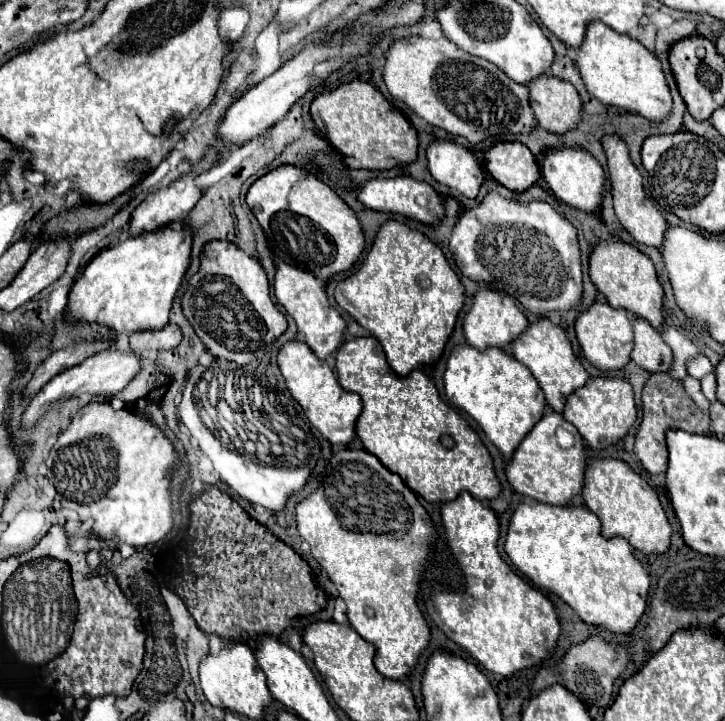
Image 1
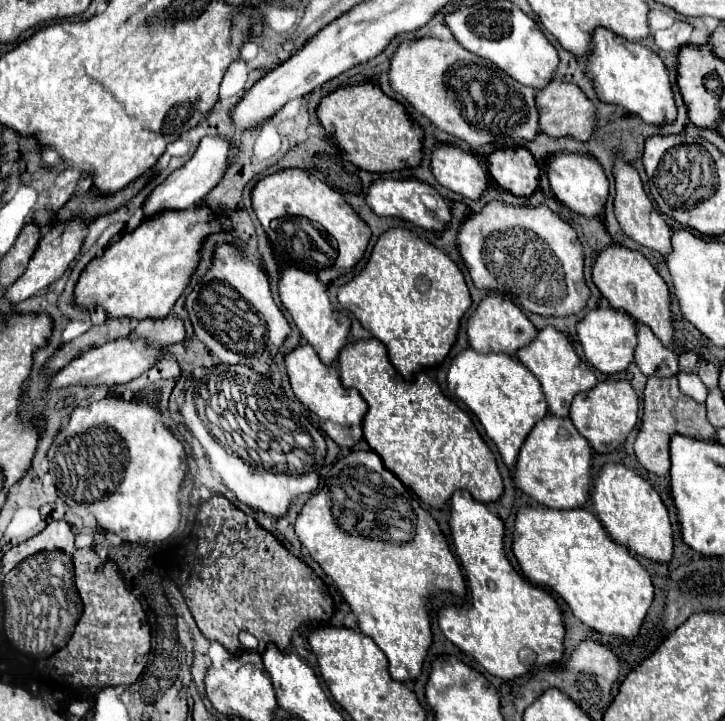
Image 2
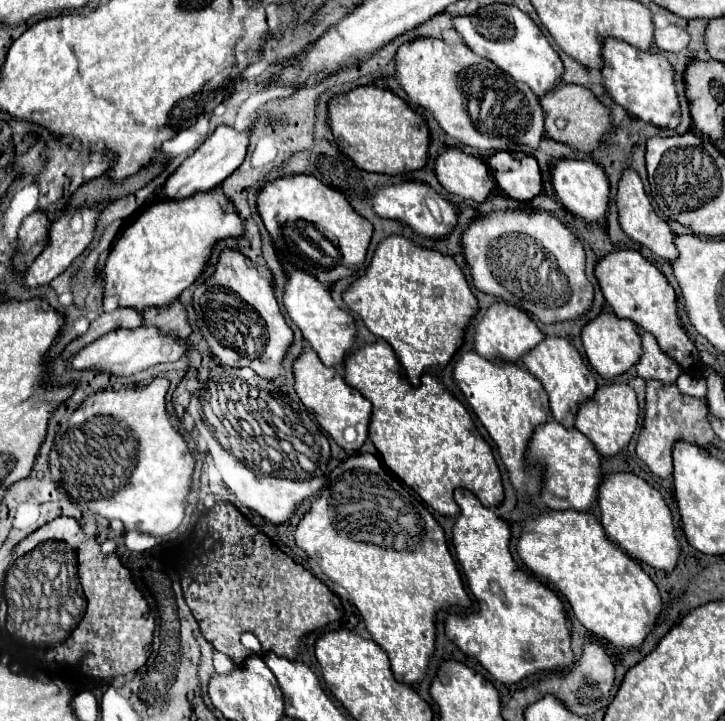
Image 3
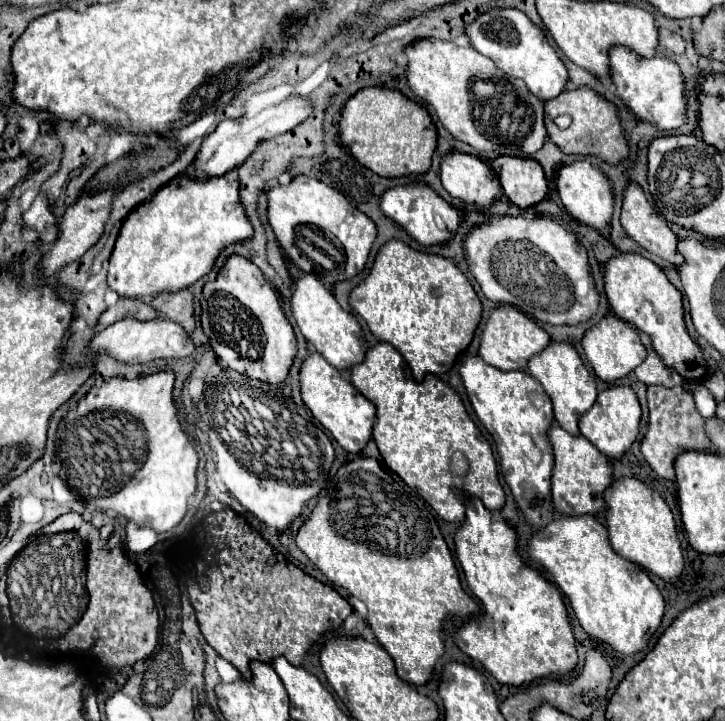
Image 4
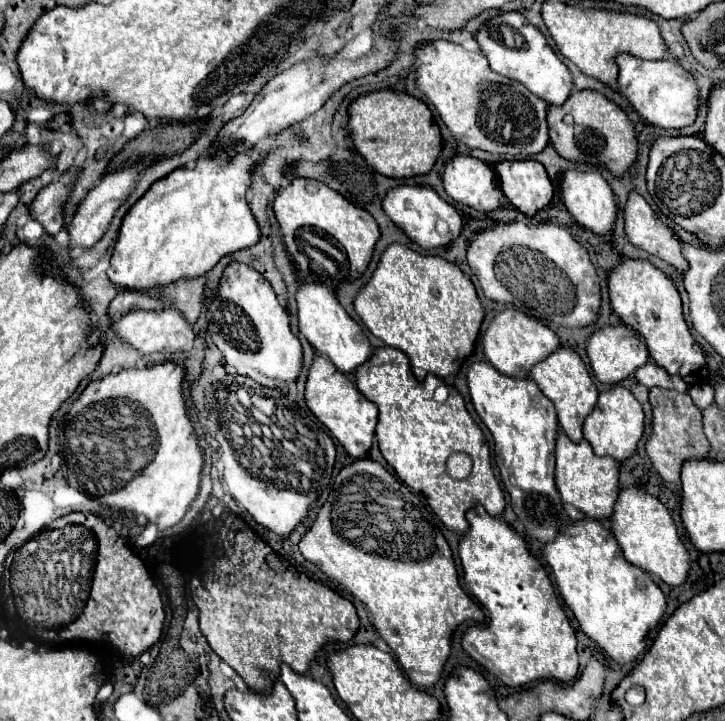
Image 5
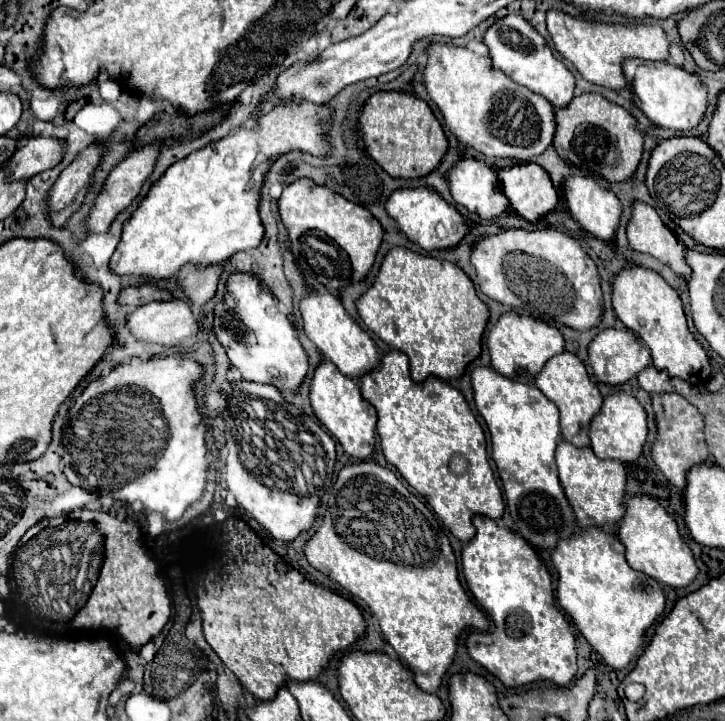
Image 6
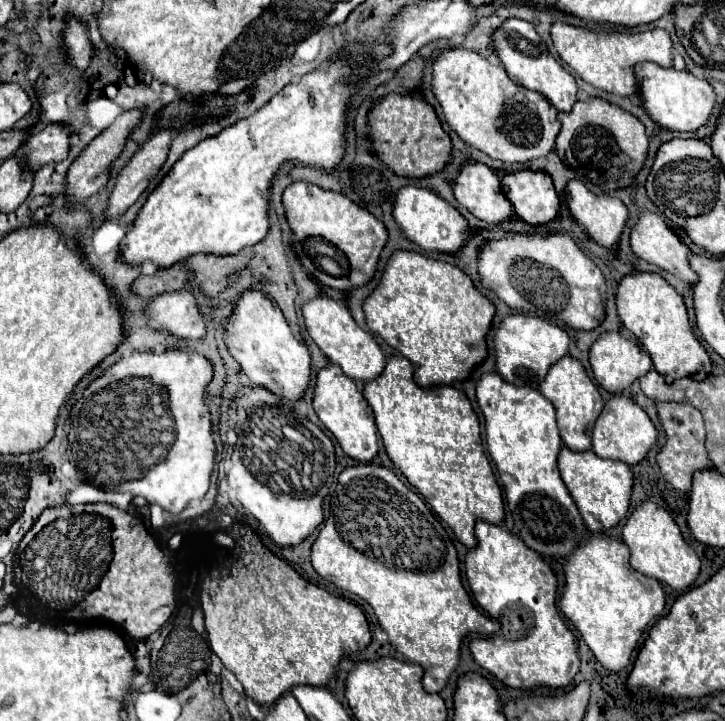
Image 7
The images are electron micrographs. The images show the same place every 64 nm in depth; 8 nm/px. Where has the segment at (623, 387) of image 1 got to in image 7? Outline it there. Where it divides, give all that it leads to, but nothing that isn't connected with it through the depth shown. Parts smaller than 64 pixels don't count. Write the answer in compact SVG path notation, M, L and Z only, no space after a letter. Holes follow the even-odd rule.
M616 394L604 404L604 410L598 416L592 430L592 450L596 456L620 460L630 466L640 462L648 454L654 442L656 442L656 428L650 422L648 414L624 394Z

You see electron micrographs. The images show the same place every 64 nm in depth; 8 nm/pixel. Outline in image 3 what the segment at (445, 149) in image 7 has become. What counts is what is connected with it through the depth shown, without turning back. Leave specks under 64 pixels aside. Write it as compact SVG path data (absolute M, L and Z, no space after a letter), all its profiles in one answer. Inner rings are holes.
M374 84L370 86L358 86L346 94L338 94L328 102L328 122L330 130L334 134L334 142L338 148L356 162L358 168L366 172L378 172L378 174L402 174L402 172L412 172L420 170L426 164L428 158L428 126L426 122L410 110L410 106L398 98L394 92L386 88L378 88Z

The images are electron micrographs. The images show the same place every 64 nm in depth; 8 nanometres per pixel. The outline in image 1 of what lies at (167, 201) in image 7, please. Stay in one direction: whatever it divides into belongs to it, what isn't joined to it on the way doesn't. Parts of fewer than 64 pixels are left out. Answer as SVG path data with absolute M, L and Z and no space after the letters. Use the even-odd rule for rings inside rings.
M176 222L162 232L126 238L118 246L100 252L76 278L64 308L64 320L68 324L98 324L116 336L164 328L172 300L190 264L190 246L190 232L184 222Z

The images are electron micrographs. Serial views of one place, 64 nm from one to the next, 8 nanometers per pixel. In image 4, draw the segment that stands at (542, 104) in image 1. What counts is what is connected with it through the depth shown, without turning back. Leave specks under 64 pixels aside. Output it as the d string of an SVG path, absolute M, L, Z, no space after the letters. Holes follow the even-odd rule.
M574 88L574 90L562 90L560 96L544 102L546 110L546 130L548 138L566 154L584 154L584 156L600 156L602 160L616 164L624 156L628 156L628 146L624 138L624 130L618 120L616 106L608 100L600 98L592 88ZM560 114L568 114L572 118L570 128L560 130L554 124L554 118Z

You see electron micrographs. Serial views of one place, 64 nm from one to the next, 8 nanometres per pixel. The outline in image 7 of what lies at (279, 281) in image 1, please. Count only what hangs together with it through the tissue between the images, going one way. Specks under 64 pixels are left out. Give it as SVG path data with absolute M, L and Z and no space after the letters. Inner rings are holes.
M318 296L310 302L306 302L302 306L302 314L304 314L304 322L306 322L306 330L310 334L310 338L318 344L318 348L326 354L326 358L330 362L336 362L342 372L346 376L350 376L352 380L372 380L376 378L384 366L386 366L386 358L380 350L380 346L376 344L374 336L364 332L354 318L350 316L348 308L340 302L336 302L330 296Z

